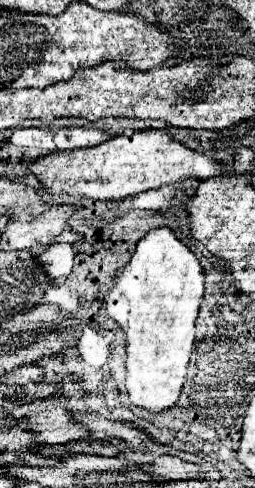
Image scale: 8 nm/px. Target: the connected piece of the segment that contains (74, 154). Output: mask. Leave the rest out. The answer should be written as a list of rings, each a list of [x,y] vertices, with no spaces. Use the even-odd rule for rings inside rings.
[[[158,129],[118,135],[94,147],[56,151],[40,157],[30,167],[30,171],[52,193],[84,195],[90,199],[124,199],[148,189],[158,189],[162,185],[180,183],[186,179],[204,181],[216,175],[224,175],[228,169],[230,165],[218,163],[206,153],[186,147],[184,143],[174,141],[166,131]]]

